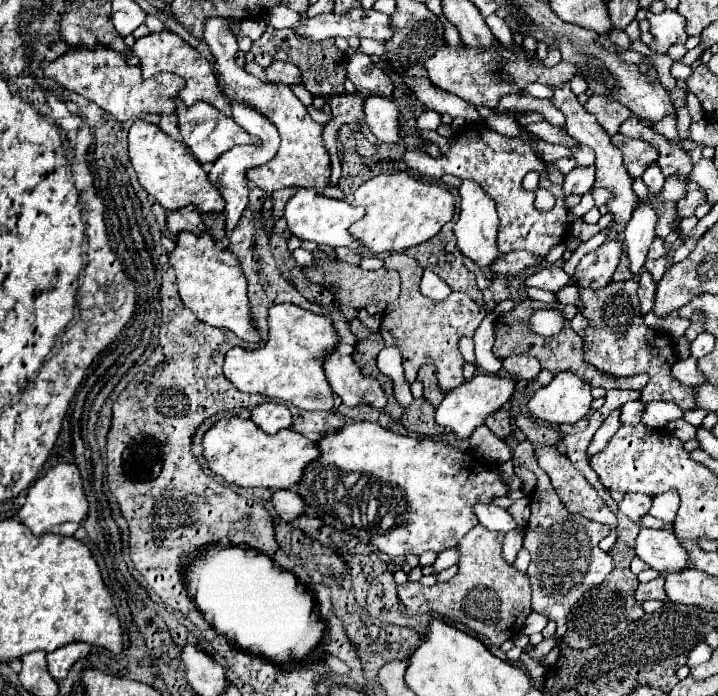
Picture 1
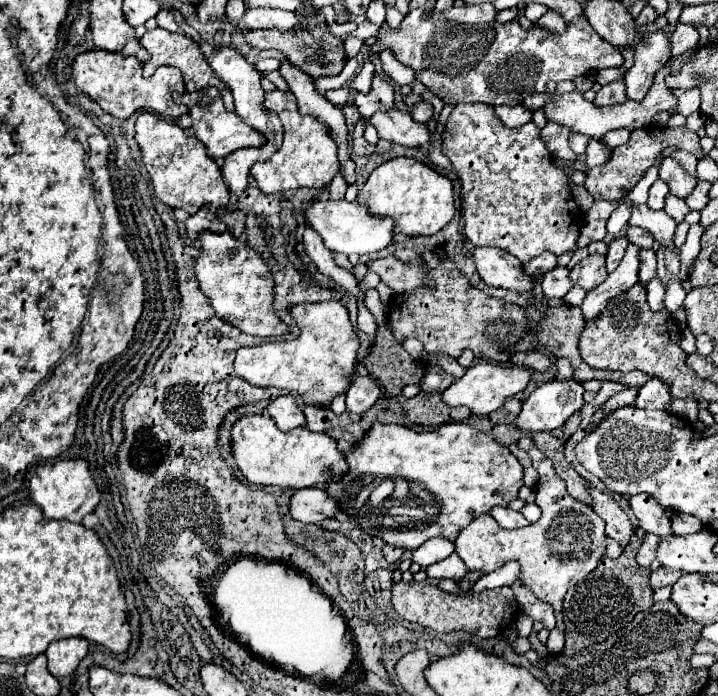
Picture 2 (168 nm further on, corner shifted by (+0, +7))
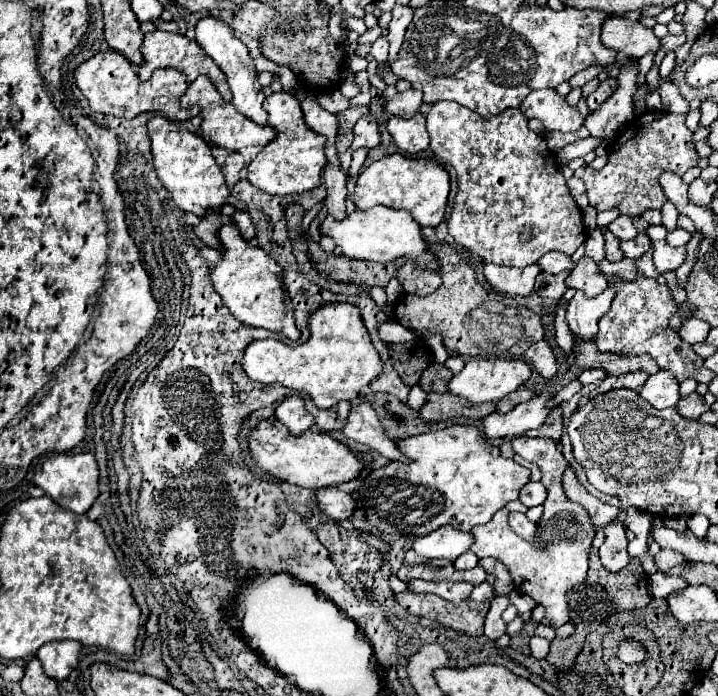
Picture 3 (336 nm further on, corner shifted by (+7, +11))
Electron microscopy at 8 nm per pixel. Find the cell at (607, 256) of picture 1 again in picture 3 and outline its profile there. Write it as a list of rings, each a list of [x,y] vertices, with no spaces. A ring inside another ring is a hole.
[[[583,256],[575,264],[573,272],[569,272],[569,276],[565,278],[565,282],[567,282],[569,288],[583,290],[587,296],[597,296],[607,286],[607,278],[599,272],[595,260],[591,260],[589,256]]]

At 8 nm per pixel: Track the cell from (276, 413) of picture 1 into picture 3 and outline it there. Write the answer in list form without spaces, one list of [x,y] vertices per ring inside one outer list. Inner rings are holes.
[[[287,396],[283,402],[279,402],[279,406],[275,408],[275,418],[287,426],[289,434],[299,436],[303,434],[307,428],[311,428],[313,416],[305,410],[303,400],[299,396]]]

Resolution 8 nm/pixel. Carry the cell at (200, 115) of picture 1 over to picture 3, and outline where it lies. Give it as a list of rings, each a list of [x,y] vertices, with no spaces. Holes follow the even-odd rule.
[[[199,76],[195,82],[191,82],[187,92],[181,96],[181,100],[193,102],[195,106],[201,108],[201,112],[199,112],[199,116],[201,116],[201,132],[203,132],[205,138],[209,138],[219,148],[225,148],[229,152],[237,152],[237,150],[241,150],[245,146],[267,146],[275,138],[273,128],[255,124],[253,120],[249,120],[243,114],[239,114],[233,108],[233,104],[223,102],[221,94],[215,90],[215,86],[211,84],[211,80],[207,76]]]

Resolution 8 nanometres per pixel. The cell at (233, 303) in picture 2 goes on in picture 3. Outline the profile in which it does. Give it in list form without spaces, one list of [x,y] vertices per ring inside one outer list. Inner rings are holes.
[[[237,210],[233,214],[233,220],[235,220],[235,224],[225,224],[219,230],[219,242],[223,246],[223,250],[221,250],[219,262],[209,270],[209,280],[213,284],[213,290],[221,296],[223,304],[227,304],[229,312],[241,324],[265,328],[265,330],[271,330],[271,332],[285,334],[289,340],[297,340],[299,330],[295,328],[293,306],[289,304],[289,300],[287,300],[287,306],[285,306],[285,292],[283,292],[283,286],[281,286],[281,268],[259,246],[247,242],[249,238],[255,236],[255,226],[251,224],[249,214]]]

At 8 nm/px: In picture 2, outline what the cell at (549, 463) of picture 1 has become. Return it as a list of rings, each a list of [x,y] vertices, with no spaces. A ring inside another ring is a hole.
[[[588,484],[588,488],[592,490],[592,498],[594,498],[594,512],[606,522],[606,536],[618,540],[618,544],[622,548],[626,548],[630,544],[630,538],[634,534],[634,528],[632,528],[632,522],[628,518],[628,514],[612,500],[612,496],[606,496],[602,494],[600,490],[592,488]]]

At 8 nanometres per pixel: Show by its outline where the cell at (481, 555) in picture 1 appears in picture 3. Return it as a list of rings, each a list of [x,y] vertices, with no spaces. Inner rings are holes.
[[[399,592],[395,594],[395,600],[415,616],[425,616],[429,620],[435,620],[443,626],[449,626],[461,634],[467,636],[481,636],[483,634],[483,620],[489,612],[489,602],[473,602],[463,600],[459,604],[453,604],[449,600],[443,600],[435,594],[415,594],[415,592]]]

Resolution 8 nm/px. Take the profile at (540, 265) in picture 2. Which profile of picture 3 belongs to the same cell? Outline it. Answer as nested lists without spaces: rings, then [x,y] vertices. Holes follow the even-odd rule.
[[[547,252],[545,256],[541,256],[541,262],[537,262],[537,264],[541,266],[543,272],[551,272],[551,274],[559,274],[559,272],[571,270],[575,266],[571,262],[571,258],[561,252]]]

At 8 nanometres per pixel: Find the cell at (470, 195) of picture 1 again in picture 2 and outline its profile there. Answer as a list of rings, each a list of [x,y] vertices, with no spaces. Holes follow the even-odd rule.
[[[476,248],[474,262],[478,268],[480,278],[494,288],[514,290],[514,292],[530,292],[534,288],[534,280],[530,274],[524,272],[520,260],[512,254],[498,252],[496,248]]]

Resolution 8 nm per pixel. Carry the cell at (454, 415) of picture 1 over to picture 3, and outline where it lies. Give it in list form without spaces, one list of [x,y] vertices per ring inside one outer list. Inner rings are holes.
[[[469,360],[465,368],[449,380],[449,392],[465,396],[469,402],[499,402],[509,392],[517,390],[531,376],[531,366],[525,360]]]

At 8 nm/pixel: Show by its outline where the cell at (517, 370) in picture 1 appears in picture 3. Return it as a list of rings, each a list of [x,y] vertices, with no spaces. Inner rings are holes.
[[[537,342],[531,348],[527,348],[527,352],[523,354],[523,358],[543,376],[543,378],[551,378],[557,372],[557,362],[553,356],[553,350],[549,348],[547,342]]]

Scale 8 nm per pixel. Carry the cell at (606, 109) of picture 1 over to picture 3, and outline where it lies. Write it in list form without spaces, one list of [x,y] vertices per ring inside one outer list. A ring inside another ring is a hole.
[[[615,78],[603,80],[603,82],[599,84],[599,88],[587,96],[587,106],[589,106],[589,110],[597,110],[597,108],[611,96],[611,92],[613,92],[615,88],[617,88],[617,80],[615,80]]]

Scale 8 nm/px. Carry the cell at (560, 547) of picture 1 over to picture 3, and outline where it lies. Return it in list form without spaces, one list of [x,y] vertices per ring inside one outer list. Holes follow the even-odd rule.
[[[517,436],[511,440],[513,450],[529,460],[531,464],[539,466],[541,470],[541,484],[547,488],[547,500],[543,504],[543,516],[537,522],[537,532],[539,540],[545,544],[545,548],[537,548],[537,544],[529,544],[527,540],[521,540],[509,524],[505,516],[505,508],[495,512],[493,518],[487,524],[481,524],[473,528],[473,548],[479,558],[493,556],[501,560],[511,578],[513,584],[519,592],[531,596],[537,604],[545,608],[545,618],[551,622],[553,628],[559,628],[569,622],[569,612],[567,612],[567,590],[573,588],[575,584],[585,580],[587,574],[587,552],[591,548],[593,536],[595,536],[595,526],[591,522],[591,516],[583,508],[579,508],[577,502],[571,502],[561,486],[561,476],[567,468],[565,456],[557,450],[557,444],[549,438],[529,438],[529,436]]]

